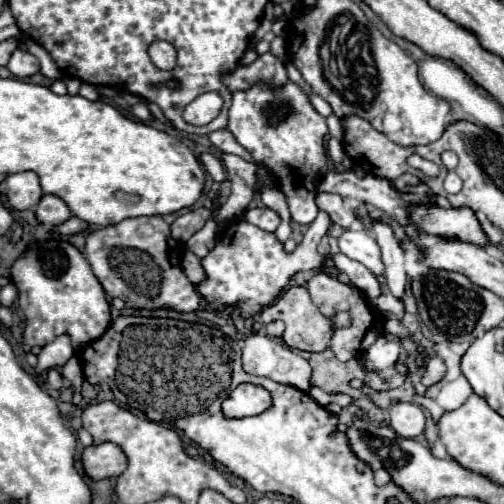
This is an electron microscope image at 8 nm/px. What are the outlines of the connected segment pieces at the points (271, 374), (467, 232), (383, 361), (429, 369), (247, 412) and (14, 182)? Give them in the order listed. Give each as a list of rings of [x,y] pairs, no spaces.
[[[252,332],[242,346],[242,364],[250,374],[272,378],[280,384],[310,390],[310,364],[286,344]]]
[[[412,204],[410,224],[416,224],[420,232],[442,236],[448,240],[462,240],[478,246],[488,246],[490,238],[482,230],[480,220],[472,208],[442,208],[438,204]]]
[[[382,332],[378,336],[378,340],[366,350],[366,360],[364,360],[364,370],[374,370],[374,372],[380,372],[388,366],[394,366],[396,360],[400,358],[402,354],[402,342],[400,338],[388,334],[388,332]]]
[[[432,356],[432,358],[426,362],[422,384],[424,384],[424,386],[434,386],[434,384],[438,384],[438,382],[444,378],[444,374],[446,374],[446,364],[444,364],[440,358]]]
[[[238,384],[230,392],[230,396],[222,402],[222,414],[226,418],[242,418],[242,416],[258,416],[270,408],[272,398],[266,388],[256,384]]]
[[[20,172],[8,176],[6,188],[8,188],[8,200],[16,210],[28,210],[36,206],[44,194],[36,172]]]

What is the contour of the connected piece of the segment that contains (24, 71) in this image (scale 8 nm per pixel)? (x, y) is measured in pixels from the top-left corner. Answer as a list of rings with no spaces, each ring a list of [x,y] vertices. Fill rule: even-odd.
[[[18,48],[18,50],[12,52],[10,62],[8,62],[6,68],[18,78],[28,78],[28,76],[32,76],[32,74],[36,74],[40,70],[40,64],[32,54]]]

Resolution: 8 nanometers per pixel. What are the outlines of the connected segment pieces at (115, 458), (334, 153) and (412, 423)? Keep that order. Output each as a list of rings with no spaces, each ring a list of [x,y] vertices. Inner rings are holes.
[[[104,442],[100,446],[84,448],[82,466],[92,480],[116,478],[126,470],[126,456],[116,444]]]
[[[330,138],[330,158],[332,158],[332,162],[334,162],[336,166],[342,166],[344,156],[346,156],[346,154],[344,154],[342,142],[336,140],[336,138]]]
[[[398,402],[390,408],[390,422],[394,432],[402,438],[416,438],[424,432],[426,416],[414,402]]]

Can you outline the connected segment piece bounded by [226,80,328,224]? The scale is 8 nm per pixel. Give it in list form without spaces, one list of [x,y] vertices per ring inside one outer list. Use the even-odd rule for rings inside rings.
[[[292,80],[280,88],[258,82],[248,90],[238,90],[232,94],[226,130],[232,132],[236,142],[252,154],[256,164],[276,176],[292,212],[292,220],[298,224],[312,224],[318,216],[318,206],[314,204],[318,180],[322,178],[322,172],[328,170],[324,144],[328,126],[326,118],[314,110],[310,96]]]

